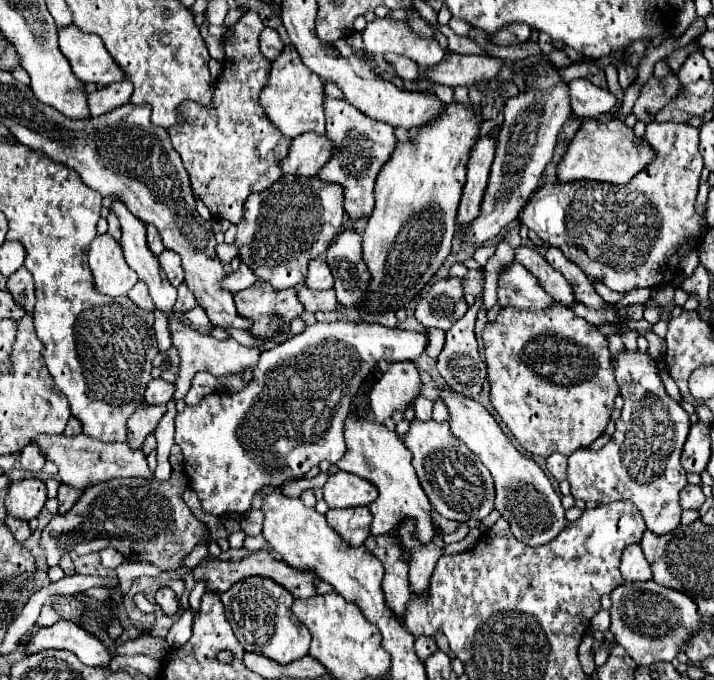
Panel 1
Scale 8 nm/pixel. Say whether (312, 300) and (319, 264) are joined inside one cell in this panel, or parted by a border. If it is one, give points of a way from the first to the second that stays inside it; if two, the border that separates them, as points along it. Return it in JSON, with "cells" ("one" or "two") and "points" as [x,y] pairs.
{"cells":"two","points":[[305,284],[308,287],[310,287],[310,289],[315,289],[318,291],[325,291],[334,288]]}

